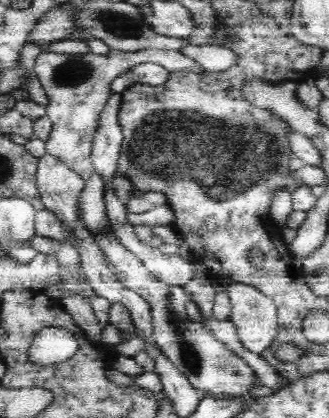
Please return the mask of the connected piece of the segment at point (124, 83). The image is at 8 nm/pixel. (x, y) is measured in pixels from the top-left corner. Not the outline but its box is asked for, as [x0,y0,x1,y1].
[111,62,171,94]

